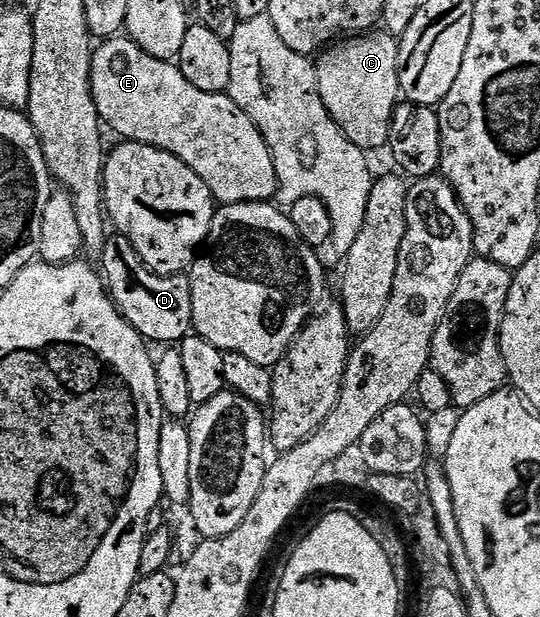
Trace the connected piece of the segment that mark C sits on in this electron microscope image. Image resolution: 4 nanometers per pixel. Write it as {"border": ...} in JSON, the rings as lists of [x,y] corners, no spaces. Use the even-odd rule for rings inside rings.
{"border":[[[387,32],[376,33],[343,39],[327,47],[315,63],[322,104],[344,135],[365,152],[384,150],[389,145],[392,118],[402,98],[398,80],[399,41]]]}

